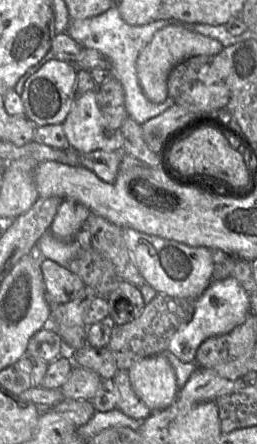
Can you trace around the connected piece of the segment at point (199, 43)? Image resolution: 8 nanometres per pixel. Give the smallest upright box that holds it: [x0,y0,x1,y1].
[136,25,224,104]

